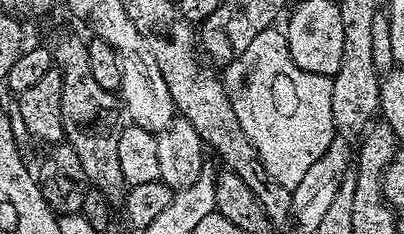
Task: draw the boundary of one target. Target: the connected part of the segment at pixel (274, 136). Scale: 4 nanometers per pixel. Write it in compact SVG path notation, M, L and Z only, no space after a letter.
M277 28L259 32L251 40L249 54L257 59L245 82L245 91L233 98L235 116L241 121L243 132L247 132L247 140L255 144L267 172L279 184L292 188L335 140L331 110L333 79L303 72L303 68L294 64L284 33Z

